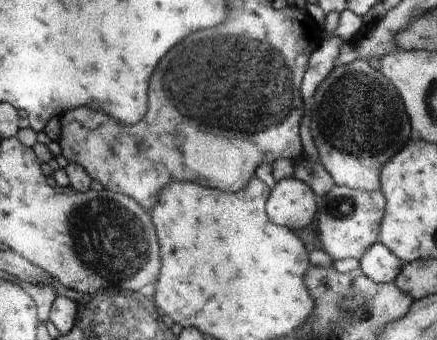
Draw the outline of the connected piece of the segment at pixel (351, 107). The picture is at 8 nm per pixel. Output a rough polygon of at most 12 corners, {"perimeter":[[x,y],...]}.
{"perimeter":[[357,59],[312,100],[334,185],[381,190],[414,137],[393,84]]}

